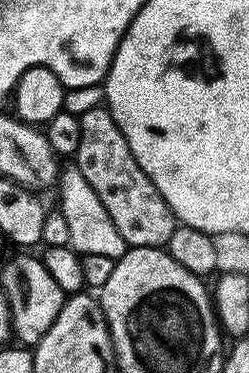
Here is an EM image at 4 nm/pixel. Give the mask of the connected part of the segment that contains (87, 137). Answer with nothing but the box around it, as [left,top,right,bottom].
[73,106,177,247]

